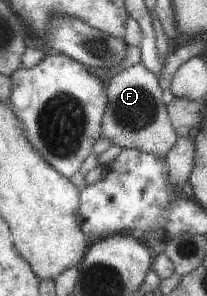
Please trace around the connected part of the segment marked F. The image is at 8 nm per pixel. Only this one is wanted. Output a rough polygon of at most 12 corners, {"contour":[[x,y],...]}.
{"contour":[[157,77],[109,79],[100,137],[159,156],[178,138]]}

